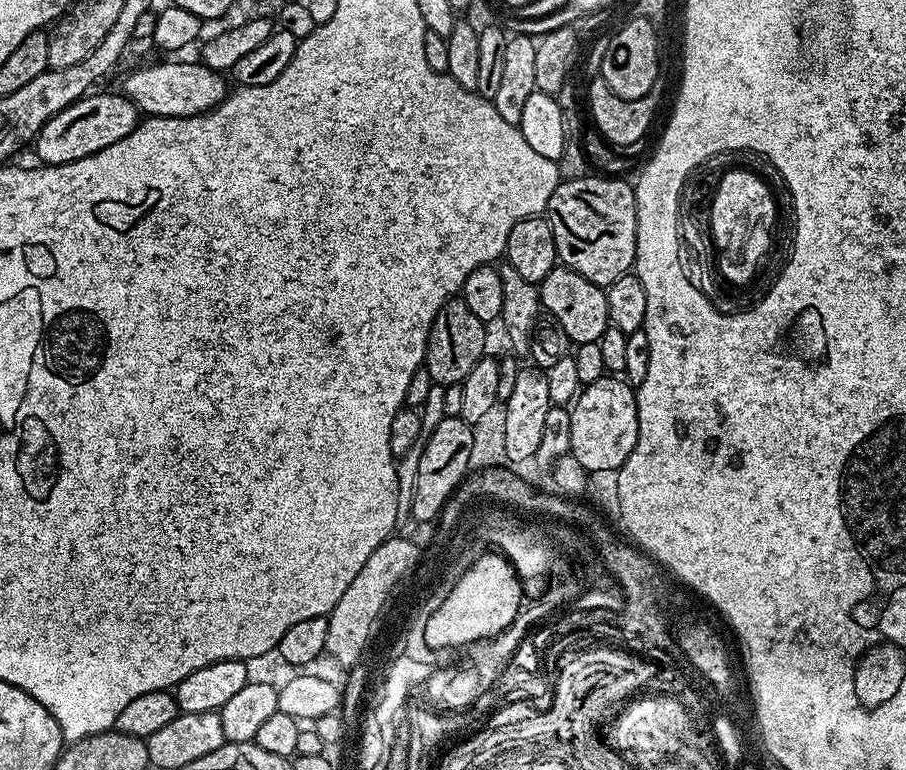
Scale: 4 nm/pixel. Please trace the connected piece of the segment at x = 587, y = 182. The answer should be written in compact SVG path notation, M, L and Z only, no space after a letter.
M592 174L596 176L580 176L577 180L561 179L559 186L550 198L546 215L554 230L554 242L559 263L566 268L573 268L582 278L590 282L607 286L613 284L620 276L629 275L628 268L637 263L636 247L636 193L633 185L624 178L613 178L608 174Z

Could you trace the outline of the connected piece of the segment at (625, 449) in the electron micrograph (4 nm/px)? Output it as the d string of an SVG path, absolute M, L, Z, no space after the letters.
M605 374L579 389L576 405L571 405L570 454L582 462L589 474L615 473L626 462L638 438L638 410L633 385L616 374Z

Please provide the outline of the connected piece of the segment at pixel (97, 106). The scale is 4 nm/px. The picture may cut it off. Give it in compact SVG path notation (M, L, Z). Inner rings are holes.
M93 91L66 106L60 113L54 114L41 126L41 130L34 139L36 156L41 165L69 164L78 158L86 158L106 146L112 146L138 123L138 109L127 96L116 92Z

